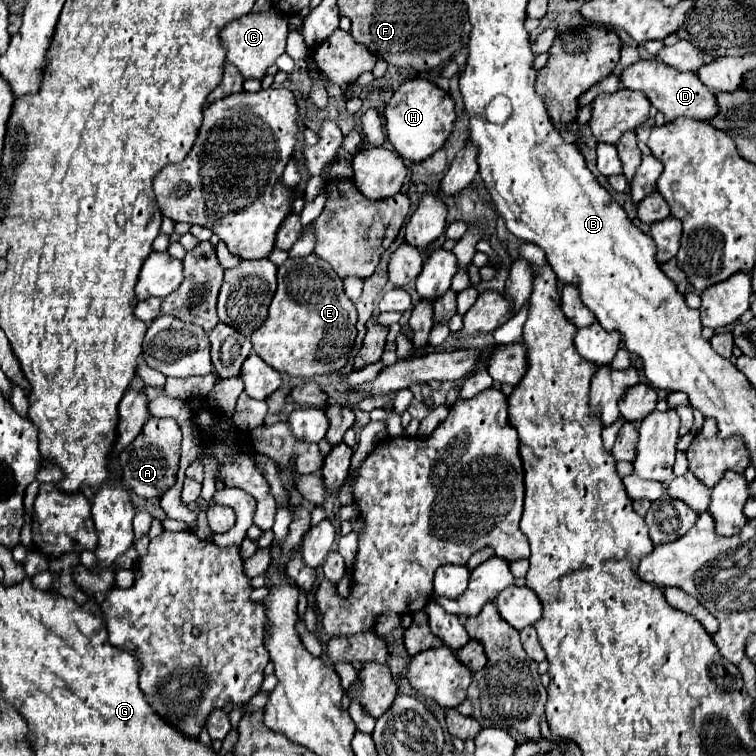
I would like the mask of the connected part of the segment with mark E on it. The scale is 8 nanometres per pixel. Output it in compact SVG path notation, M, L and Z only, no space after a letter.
M309 254L307 258L287 258L277 270L277 282L279 286L269 306L269 316L263 326L257 328L251 336L255 354L277 372L299 378L313 378L319 374L331 374L341 370L347 364L349 352L357 336L357 312L353 302L345 296L343 280L333 272L333 268L325 260L315 254Z

